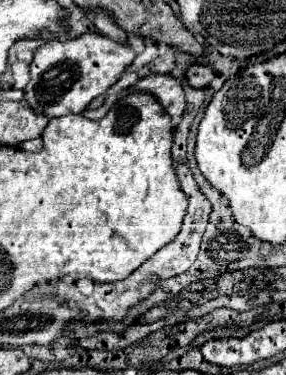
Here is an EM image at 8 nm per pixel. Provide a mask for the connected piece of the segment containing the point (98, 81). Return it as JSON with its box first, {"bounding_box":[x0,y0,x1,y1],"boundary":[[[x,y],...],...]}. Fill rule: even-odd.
{"bounding_box":[25,33,133,117],"boundary":[[[87,33],[71,41],[49,41],[35,51],[29,69],[31,79],[25,85],[25,101],[47,117],[83,113],[95,97],[103,95],[121,77],[133,57],[131,45],[119,45],[99,33]]]}

